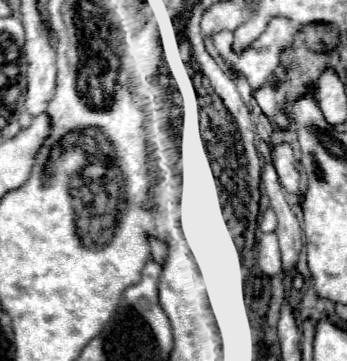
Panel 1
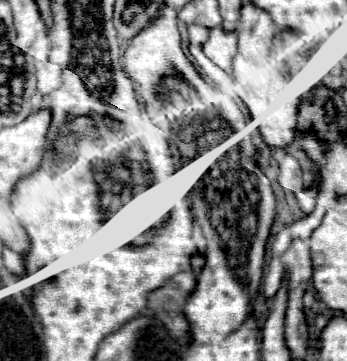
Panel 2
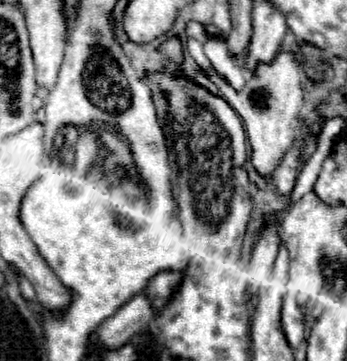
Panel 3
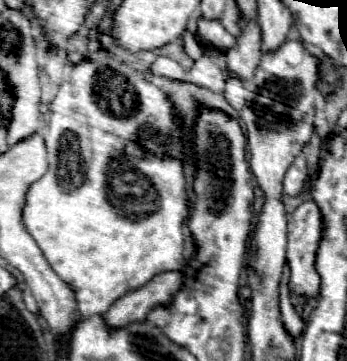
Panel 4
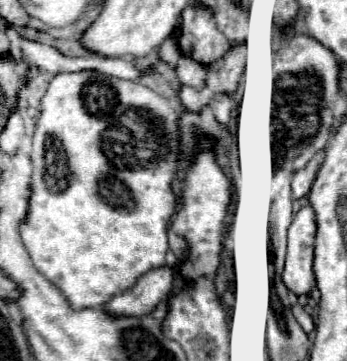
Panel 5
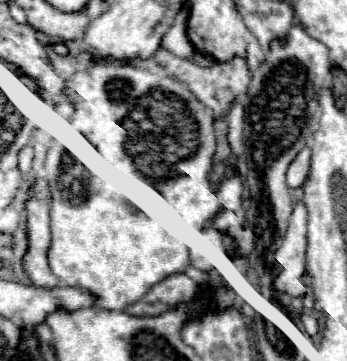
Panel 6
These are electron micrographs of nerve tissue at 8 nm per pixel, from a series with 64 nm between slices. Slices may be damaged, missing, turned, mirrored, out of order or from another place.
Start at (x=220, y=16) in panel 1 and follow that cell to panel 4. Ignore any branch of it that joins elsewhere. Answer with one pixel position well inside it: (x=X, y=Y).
(x=217, y=4)

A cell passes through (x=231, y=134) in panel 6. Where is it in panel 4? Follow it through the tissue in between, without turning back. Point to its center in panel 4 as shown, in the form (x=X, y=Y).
(x=234, y=94)

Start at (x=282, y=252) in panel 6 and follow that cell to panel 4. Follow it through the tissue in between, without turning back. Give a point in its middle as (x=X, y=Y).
(x=305, y=228)

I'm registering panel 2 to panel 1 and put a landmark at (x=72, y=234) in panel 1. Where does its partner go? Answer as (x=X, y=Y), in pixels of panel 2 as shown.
(x=90, y=217)

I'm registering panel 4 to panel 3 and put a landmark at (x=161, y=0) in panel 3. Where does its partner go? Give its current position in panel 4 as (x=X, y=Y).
(x=166, y=2)

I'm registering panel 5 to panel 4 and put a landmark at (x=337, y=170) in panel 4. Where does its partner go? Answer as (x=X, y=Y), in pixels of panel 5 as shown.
(x=345, y=170)

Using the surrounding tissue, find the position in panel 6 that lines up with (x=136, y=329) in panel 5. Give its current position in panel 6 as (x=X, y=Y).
(x=145, y=336)

